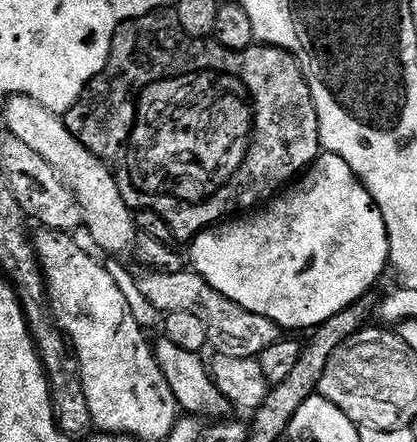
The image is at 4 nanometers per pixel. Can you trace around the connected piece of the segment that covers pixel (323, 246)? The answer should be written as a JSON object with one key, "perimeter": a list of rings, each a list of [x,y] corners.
{"perimeter":[[[326,152],[320,153],[295,185],[292,185],[282,196],[272,198],[270,202],[266,203],[265,208],[256,209],[250,216],[244,217],[247,218],[244,222],[227,220],[198,234],[189,244],[189,250],[191,250],[190,269],[194,273],[200,274],[214,290],[221,292],[221,296],[241,304],[241,308],[245,308],[257,316],[265,316],[269,320],[273,320],[284,331],[304,330],[307,332],[320,326],[325,320],[337,316],[337,312],[349,308],[359,299],[368,297],[372,293],[370,290],[374,288],[375,281],[382,276],[383,269],[385,271],[388,269],[391,253],[389,252],[389,236],[381,212],[375,206],[375,201],[369,196],[369,192],[363,187],[363,183],[353,172],[353,168],[349,168],[349,164],[345,164],[345,160],[341,160],[341,156]]]}

